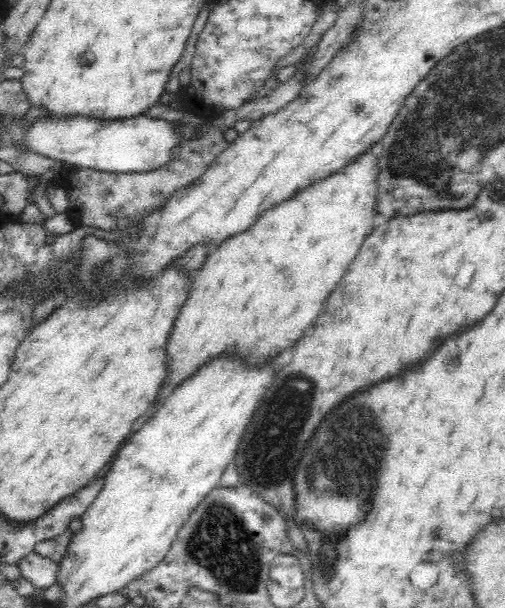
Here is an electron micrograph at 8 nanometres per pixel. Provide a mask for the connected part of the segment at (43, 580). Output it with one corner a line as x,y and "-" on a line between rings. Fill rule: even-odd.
33,551
25,556
18,566
21,577
32,583
38,592
57,583
59,565
52,560
36,555

